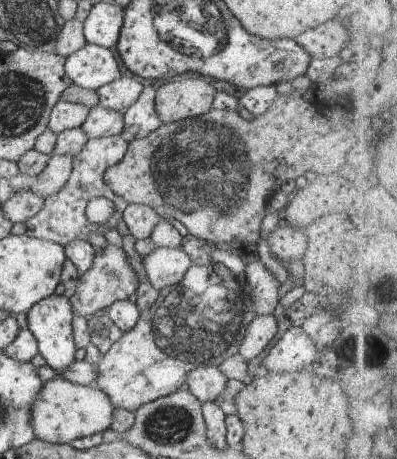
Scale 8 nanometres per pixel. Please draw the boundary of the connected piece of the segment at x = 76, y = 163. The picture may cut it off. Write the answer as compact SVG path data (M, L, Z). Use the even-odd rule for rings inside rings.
M121 135L88 139L82 150L72 159L72 170L64 186L56 194L46 197L42 208L25 222L25 233L30 237L56 242L64 247L72 240L88 241L90 234L94 232L104 235L109 229L116 228L118 222L123 219L123 212L129 204L110 190L103 176L108 167L118 164L124 158L127 148L128 142ZM99 196L112 200L114 204L113 220L104 225L94 224L86 216L88 202Z

